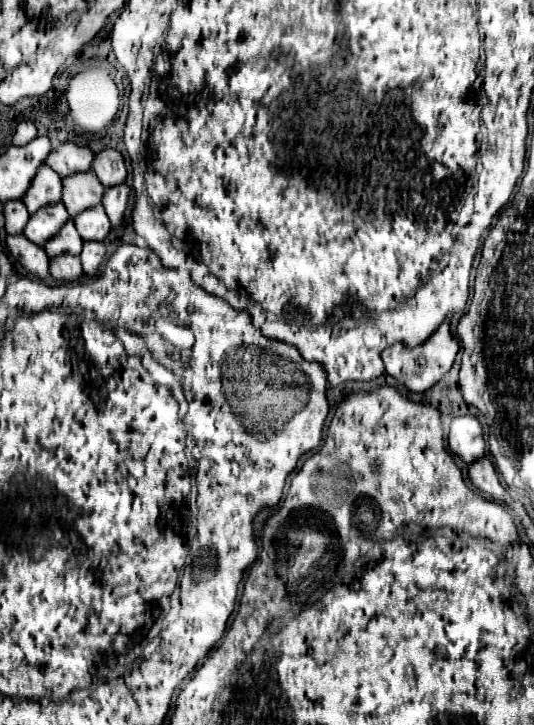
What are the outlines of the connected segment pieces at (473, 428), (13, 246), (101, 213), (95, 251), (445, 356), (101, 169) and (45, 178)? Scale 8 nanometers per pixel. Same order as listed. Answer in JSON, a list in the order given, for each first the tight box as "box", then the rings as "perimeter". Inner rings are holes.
[{"box":[448,415,484,465],"perimeter":[[[472,415],[456,417],[450,425],[448,435],[450,451],[460,457],[464,465],[472,465],[484,457],[484,433],[480,421]]]},{"box":[6,235,50,279],"perimeter":[[[8,235],[6,245],[10,255],[32,275],[46,279],[50,277],[50,259],[40,245],[34,245],[24,235]]]},{"box":[74,207,112,241],"perimeter":[[[90,207],[82,215],[74,217],[74,225],[84,241],[104,241],[112,231],[104,207]]]},{"box":[80,243,106,277],"perimeter":[[[84,243],[84,249],[80,253],[84,273],[90,277],[96,277],[100,271],[100,265],[104,261],[104,255],[106,255],[104,243]]]},{"box":[382,319,460,393],"perimeter":[[[444,319],[440,323],[440,327],[424,343],[420,343],[416,347],[408,347],[404,343],[394,343],[394,345],[386,347],[382,351],[382,361],[386,365],[386,371],[392,377],[396,377],[408,389],[422,393],[422,391],[430,389],[432,385],[436,385],[440,381],[440,377],[450,371],[450,367],[452,367],[458,351],[460,351],[460,345],[458,345],[456,337],[450,331],[450,319]]]},{"box":[94,149,128,187],"perimeter":[[[118,149],[100,151],[94,159],[94,173],[104,187],[116,187],[120,183],[126,183],[128,171],[122,153]]]},{"box":[22,165,64,213],"perimeter":[[[42,165],[30,187],[30,193],[26,193],[22,201],[26,203],[30,213],[36,213],[38,209],[42,209],[50,203],[60,203],[62,187],[64,187],[62,177],[58,173],[54,173],[48,165]]]}]

